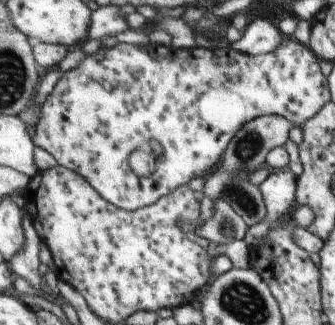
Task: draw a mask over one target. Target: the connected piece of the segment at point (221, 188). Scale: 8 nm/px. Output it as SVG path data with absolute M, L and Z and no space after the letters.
M277 114L266 115L247 124L237 137L234 137L229 149L218 163L218 167L204 180L205 187L202 196L214 200L225 200L244 219L248 227L264 221L266 219L264 197L262 197L259 185L251 180L251 176L252 173L266 166L270 151L288 143L293 127L294 123Z

